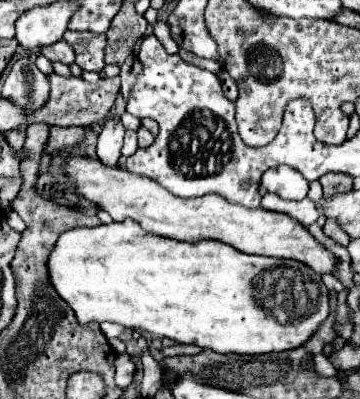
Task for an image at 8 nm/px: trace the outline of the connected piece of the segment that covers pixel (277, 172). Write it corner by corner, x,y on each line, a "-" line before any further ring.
278,165
264,171
260,187
264,187
268,193
280,195
282,199
294,199
294,201
304,199
308,193
308,181
288,165

